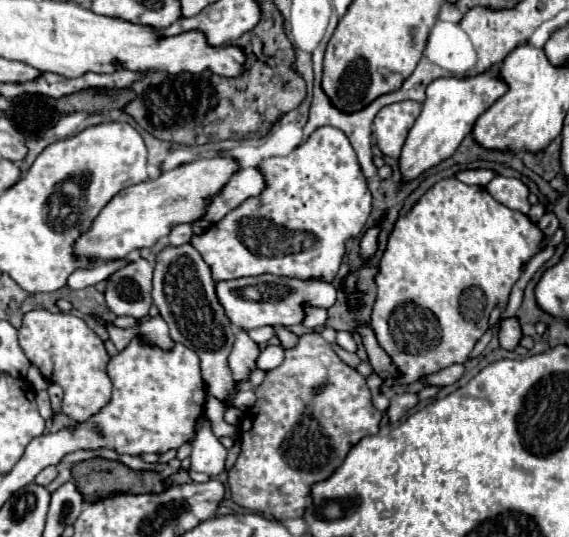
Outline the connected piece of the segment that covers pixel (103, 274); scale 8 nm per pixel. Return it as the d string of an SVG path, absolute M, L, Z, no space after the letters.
M120 259L120 261L108 261L108 263L100 263L98 267L90 267L90 269L76 269L70 277L68 277L68 287L70 289L84 289L90 285L96 285L100 281L104 281L110 273L114 273L116 269L124 267L128 263L128 259Z

